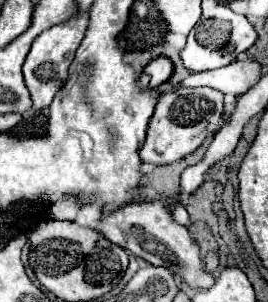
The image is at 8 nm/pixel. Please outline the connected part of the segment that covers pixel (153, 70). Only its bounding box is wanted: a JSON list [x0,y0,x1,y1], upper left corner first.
[144,57,172,89]

